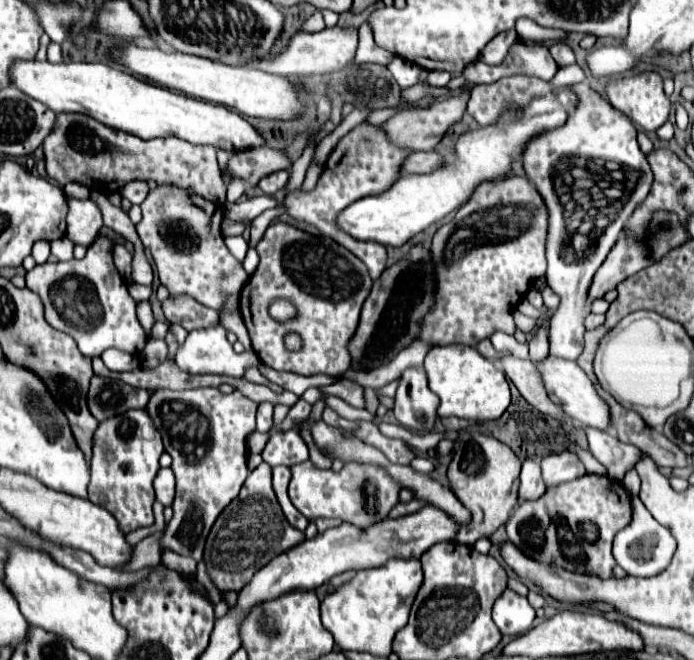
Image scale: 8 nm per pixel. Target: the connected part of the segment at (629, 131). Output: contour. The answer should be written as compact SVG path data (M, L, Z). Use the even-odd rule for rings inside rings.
M587 83L563 89L571 89L573 95L579 97L579 105L571 109L565 125L543 131L527 141L523 149L523 169L543 197L549 213L545 277L547 285L561 297L559 309L551 317L549 353L575 361L583 351L583 319L589 313L585 297L591 277L615 245L631 211L647 197L651 167L647 165L645 153L639 149L635 125L627 115L613 109L611 103ZM585 173L587 179L579 179L585 177Z

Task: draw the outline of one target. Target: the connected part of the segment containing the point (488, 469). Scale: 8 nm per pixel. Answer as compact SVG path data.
M471 433L469 439L465 437L457 441L447 477L453 493L471 511L473 523L462 527L455 541L463 545L473 545L481 537L491 537L499 525L507 523L509 513L515 509L519 501L519 471L521 471L519 457L507 445L489 435Z

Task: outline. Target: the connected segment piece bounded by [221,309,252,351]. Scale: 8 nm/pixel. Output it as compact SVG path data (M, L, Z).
M235 309L235 311L227 311L227 313L221 313L221 321L223 321L223 327L227 331L233 331L237 335L237 339L243 343L243 347L246 351L251 351L251 340L245 326L243 323L243 317L241 317L241 311Z

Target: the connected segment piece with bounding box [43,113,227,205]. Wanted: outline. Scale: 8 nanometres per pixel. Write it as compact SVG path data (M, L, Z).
M61 113L57 115L57 127L43 141L43 151L47 161L47 175L59 185L77 181L91 191L111 195L123 189L129 181L143 179L157 185L193 189L217 205L225 203L227 185L221 179L215 147L211 145L193 145L177 137L143 141L131 133L111 129L87 115Z

